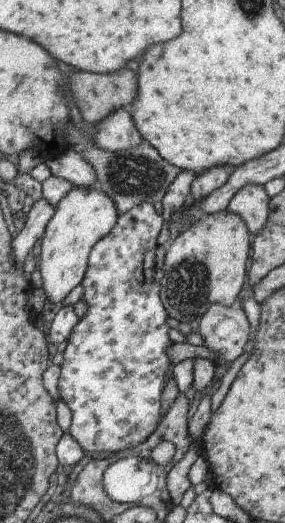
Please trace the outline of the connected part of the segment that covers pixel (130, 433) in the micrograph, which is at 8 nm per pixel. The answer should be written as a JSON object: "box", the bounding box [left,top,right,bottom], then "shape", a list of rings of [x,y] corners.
{"box":[56,202,175,453],"shape":[[[150,202],[137,203],[137,206],[120,214],[114,228],[111,229],[105,237],[101,238],[101,240],[95,244],[94,248],[90,250],[89,266],[87,266],[86,274],[81,282],[83,287],[82,300],[85,301],[88,308],[87,312],[75,323],[68,337],[68,342],[63,352],[63,364],[59,365],[59,378],[56,386],[58,394],[71,411],[71,438],[73,438],[85,452],[112,453],[117,452],[117,450],[129,450],[129,448],[133,448],[135,445],[146,440],[160,423],[162,414],[160,413],[161,407],[158,398],[163,388],[164,376],[169,369],[172,370],[173,364],[175,364],[171,363],[164,353],[164,348],[171,343],[169,338],[167,338],[167,329],[169,327],[165,324],[165,316],[167,316],[167,314],[160,301],[159,282],[151,281],[151,277],[158,266],[161,253],[160,241],[162,239],[162,224],[162,216],[155,212]]]}

